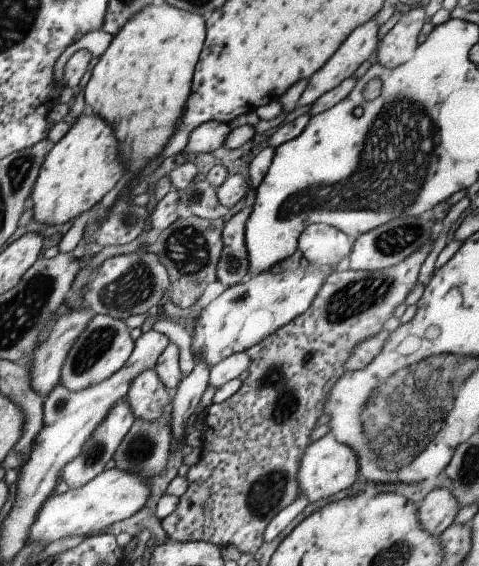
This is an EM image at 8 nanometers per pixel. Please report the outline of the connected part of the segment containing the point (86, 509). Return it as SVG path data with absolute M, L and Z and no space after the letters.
M115 466L99 473L95 478L76 489L68 489L65 493L49 496L33 524L27 530L25 545L47 546L59 538L67 536L93 536L113 523L133 516L137 510L141 510L149 498L149 479L141 478L137 474L127 474L117 470Z

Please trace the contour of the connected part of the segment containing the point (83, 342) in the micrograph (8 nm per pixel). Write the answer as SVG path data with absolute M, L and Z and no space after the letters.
M107 314L95 315L87 322L83 332L77 336L77 340L67 351L67 356L61 365L59 382L69 391L97 384L109 378L113 372L117 372L125 364L133 348L134 342L124 321Z

